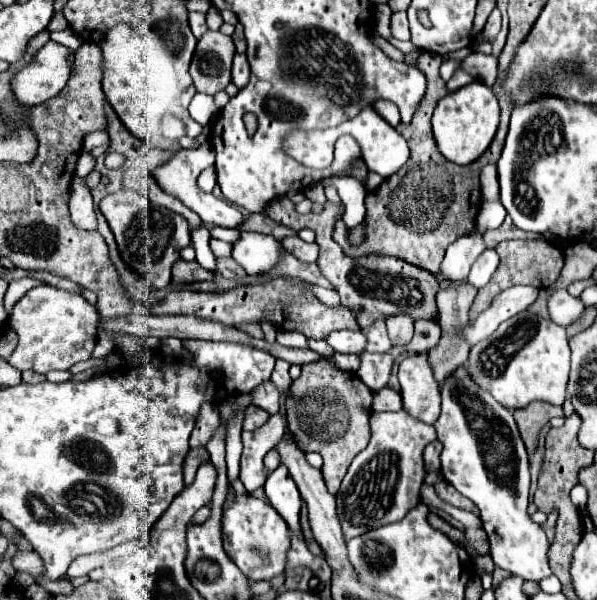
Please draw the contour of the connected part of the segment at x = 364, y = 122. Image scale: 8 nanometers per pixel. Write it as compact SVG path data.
M363 108L355 118L343 122L337 126L339 130L339 137L343 134L351 135L361 148L363 152L363 158L365 158L365 164L371 172L377 172L379 176L383 178L389 178L389 174L395 174L409 158L409 148L407 148L407 142L405 138L393 128L389 126L377 112L375 108Z

